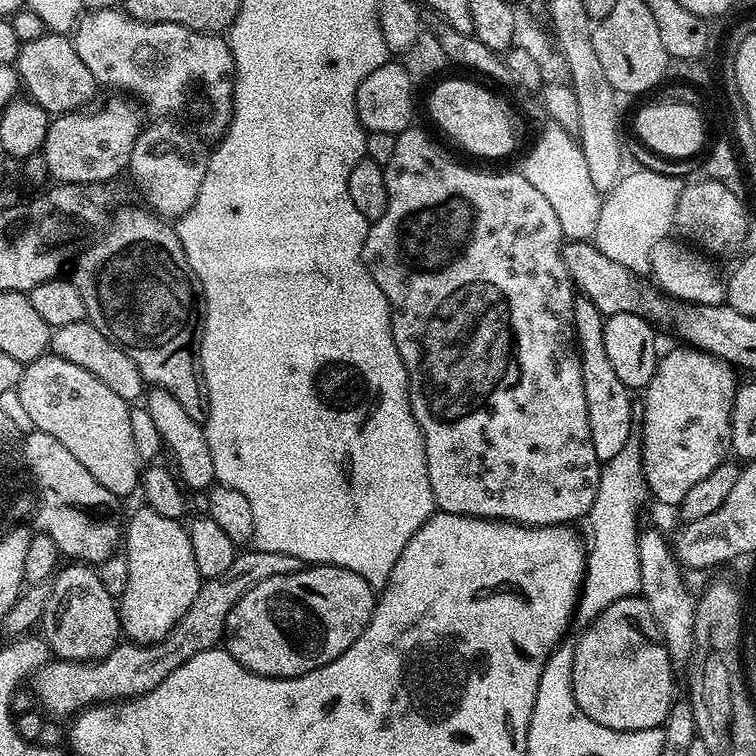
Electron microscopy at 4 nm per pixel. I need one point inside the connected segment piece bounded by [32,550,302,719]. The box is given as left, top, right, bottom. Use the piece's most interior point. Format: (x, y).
(64, 688)

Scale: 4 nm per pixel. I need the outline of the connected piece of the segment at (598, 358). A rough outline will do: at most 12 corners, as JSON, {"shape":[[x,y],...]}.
{"shape":[[577,299],[574,320],[594,454],[634,434],[630,389],[606,358],[605,315]]}

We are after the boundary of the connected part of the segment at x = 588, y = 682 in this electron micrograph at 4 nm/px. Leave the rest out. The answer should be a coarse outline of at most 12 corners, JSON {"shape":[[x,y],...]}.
{"shape":[[643,595],[572,650],[572,693],[610,730],[661,727],[674,661]]}

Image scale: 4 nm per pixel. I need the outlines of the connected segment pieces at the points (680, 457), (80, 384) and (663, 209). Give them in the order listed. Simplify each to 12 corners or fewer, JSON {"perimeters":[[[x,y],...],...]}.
{"perimeters":[[[672,348],[644,396],[644,482],[678,506],[725,463],[736,388]],[[45,354],[14,391],[110,494],[137,491],[129,401]],[[621,175],[591,239],[631,274],[651,273],[685,181]]]}

